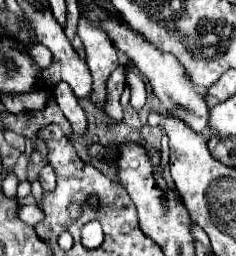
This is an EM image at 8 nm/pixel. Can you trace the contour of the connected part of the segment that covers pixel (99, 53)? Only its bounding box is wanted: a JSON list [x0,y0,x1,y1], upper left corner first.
[78,19,118,109]

